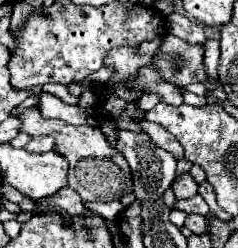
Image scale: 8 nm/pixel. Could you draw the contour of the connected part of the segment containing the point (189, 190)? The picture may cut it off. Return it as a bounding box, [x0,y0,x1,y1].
[172,173,198,199]

